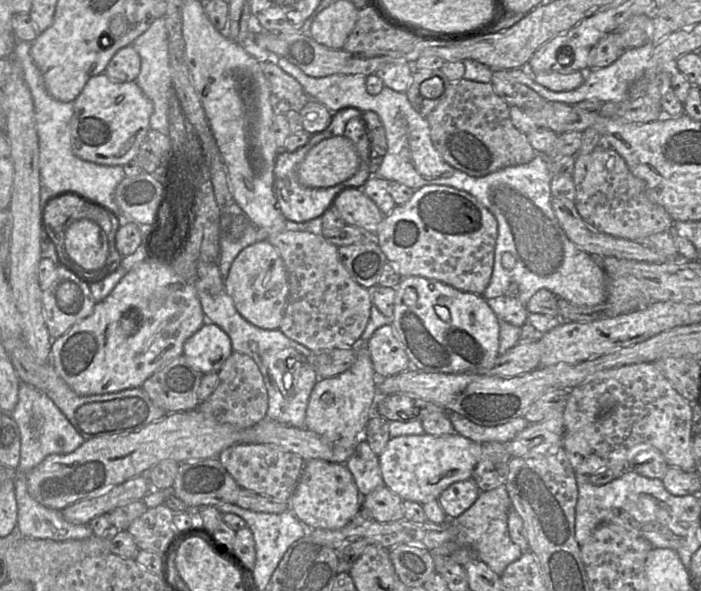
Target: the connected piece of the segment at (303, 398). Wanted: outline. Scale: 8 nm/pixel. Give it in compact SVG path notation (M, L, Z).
M197 291L206 322L219 326L231 340L232 350L253 359L257 364L268 394L266 419L284 425L301 428L304 425L306 408L311 391L318 381L315 370L308 365L306 357L318 354L288 338L279 329L266 330L248 322L236 309L234 301L225 291L211 294Z

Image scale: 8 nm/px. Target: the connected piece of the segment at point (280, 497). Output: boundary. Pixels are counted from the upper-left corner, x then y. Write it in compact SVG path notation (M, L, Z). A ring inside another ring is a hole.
M236 444L224 449L217 459L240 488L253 491L275 502L288 502L306 462L296 454L270 444Z

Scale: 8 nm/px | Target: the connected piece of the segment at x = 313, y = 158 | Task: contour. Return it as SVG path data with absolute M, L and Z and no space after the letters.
M344 136L324 139L315 145L298 167L302 185L328 188L351 178L359 169L354 144Z

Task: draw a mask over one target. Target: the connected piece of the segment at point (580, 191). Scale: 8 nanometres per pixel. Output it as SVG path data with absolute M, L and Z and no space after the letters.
M613 149L594 150L576 155L572 179L575 185L575 207L585 222L598 231L627 240L637 240L652 234L671 231L674 221L665 208L650 201L646 195L645 182L634 176L625 160Z

